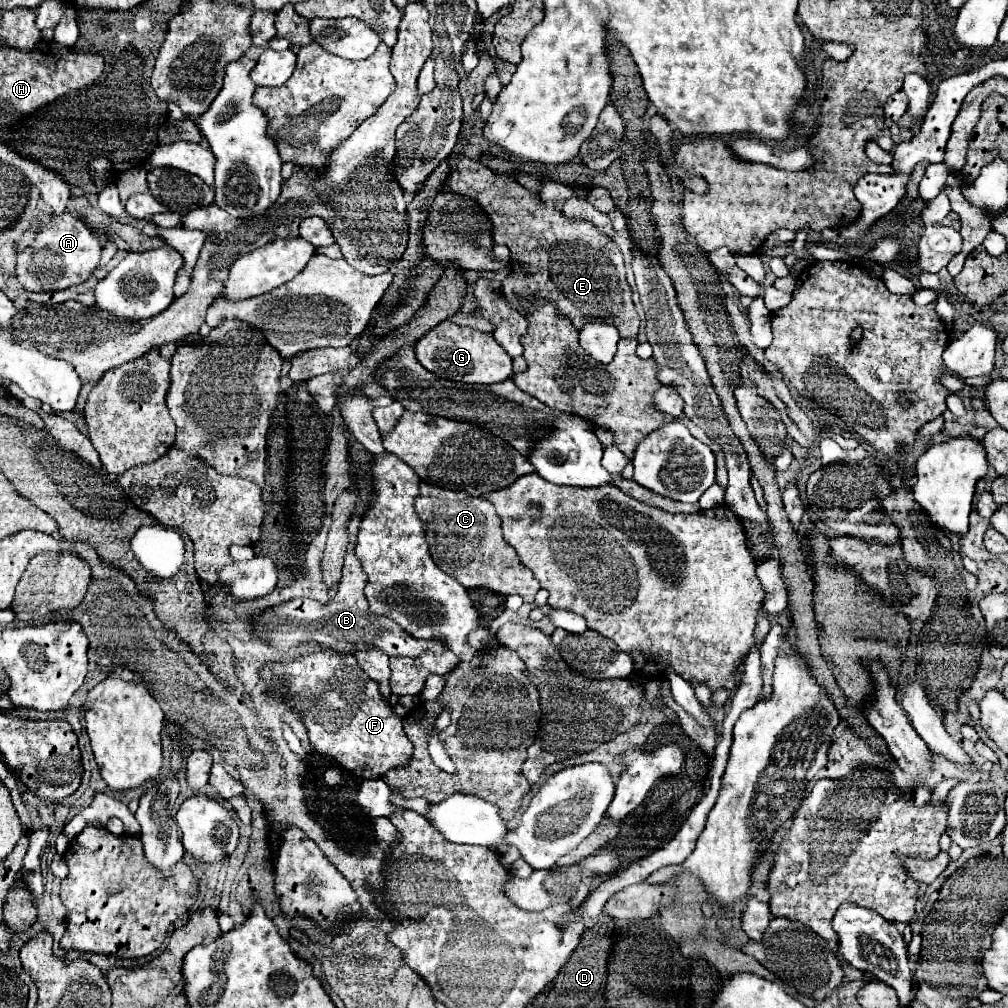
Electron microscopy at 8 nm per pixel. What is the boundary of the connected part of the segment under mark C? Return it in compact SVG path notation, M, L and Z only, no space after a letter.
M421 482L421 494L415 498L415 512L427 528L427 544L433 562L443 572L459 580L465 588L487 588L505 596L519 594L527 604L533 602L541 586L533 572L521 562L515 548L505 542L501 518L487 500Z

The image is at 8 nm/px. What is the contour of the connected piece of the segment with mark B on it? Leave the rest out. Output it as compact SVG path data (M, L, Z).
M347 546L345 554L345 566L343 566L343 578L339 582L339 590L331 604L319 604L309 598L297 598L291 600L279 608L263 612L257 622L255 630L261 638L269 640L279 650L293 650L299 648L303 642L313 642L315 648L327 648L335 652L347 652L353 654L357 650L367 648L379 648L385 650L387 656L419 656L425 650L431 652L443 652L445 644L439 640L415 640L409 634L401 632L401 628L389 620L387 616L377 616L367 608L367 600L363 596L363 588L367 584L367 576L355 556L355 546Z

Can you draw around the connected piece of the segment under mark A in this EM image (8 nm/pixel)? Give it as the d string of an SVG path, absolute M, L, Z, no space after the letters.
M73 214L53 216L37 234L35 244L25 248L17 258L17 280L29 292L63 290L83 284L101 260L101 244L95 234Z

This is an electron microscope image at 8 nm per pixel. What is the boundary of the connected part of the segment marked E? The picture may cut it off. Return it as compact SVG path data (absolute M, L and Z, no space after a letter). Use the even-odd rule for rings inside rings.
M467 156L451 160L443 186L475 200L493 224L495 244L505 244L511 250L515 266L501 286L507 298L541 296L553 300L559 314L571 320L577 330L585 322L607 322L615 324L623 338L637 336L639 316L625 280L623 254L609 236L601 234L587 220L567 218L559 206L547 206L537 192L523 188L515 178L499 176Z

